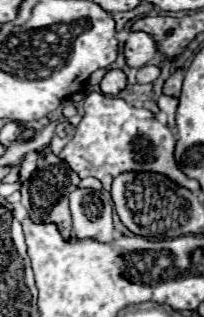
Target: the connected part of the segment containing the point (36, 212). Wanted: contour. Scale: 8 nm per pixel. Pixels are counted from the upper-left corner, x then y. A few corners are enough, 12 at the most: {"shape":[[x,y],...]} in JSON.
{"shape":[[58,157],[22,187],[34,223],[72,237],[68,195],[78,175]]}

